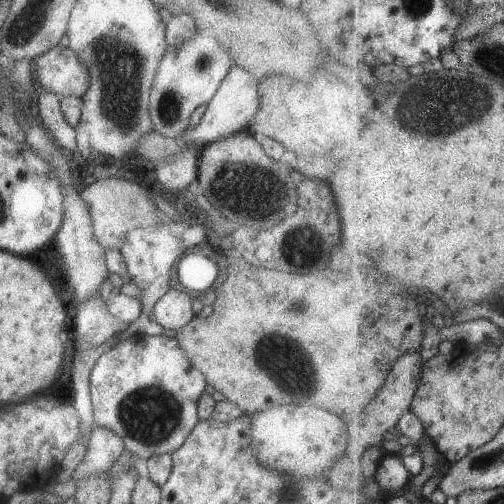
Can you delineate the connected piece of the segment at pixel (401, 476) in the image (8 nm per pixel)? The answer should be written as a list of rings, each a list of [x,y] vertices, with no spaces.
[[[399,454],[387,455],[379,464],[375,482],[379,484],[386,496],[394,495],[411,482],[411,472],[403,464],[403,458]]]

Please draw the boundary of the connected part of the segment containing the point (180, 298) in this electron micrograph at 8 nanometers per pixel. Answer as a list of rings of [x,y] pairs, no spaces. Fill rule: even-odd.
[[[167,289],[167,292],[155,301],[152,308],[152,319],[163,329],[179,330],[194,317],[191,310],[191,299],[192,294],[185,290]]]

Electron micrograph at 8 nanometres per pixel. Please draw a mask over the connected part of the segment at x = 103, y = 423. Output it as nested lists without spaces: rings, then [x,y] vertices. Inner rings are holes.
[[[138,332],[120,340],[107,352],[98,352],[89,375],[89,392],[93,408],[93,425],[107,428],[123,441],[124,450],[148,459],[150,456],[172,454],[185,442],[191,429],[198,423],[197,401],[205,392],[205,378],[193,368],[177,340],[165,335],[145,335]]]

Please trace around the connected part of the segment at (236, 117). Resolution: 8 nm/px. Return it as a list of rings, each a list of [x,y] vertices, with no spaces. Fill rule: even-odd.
[[[232,65],[229,72],[225,74],[225,78],[221,80],[215,94],[205,105],[205,112],[199,118],[199,122],[189,132],[183,134],[180,145],[183,146],[185,142],[195,142],[204,146],[227,135],[234,135],[239,130],[247,130],[257,108],[260,108],[258,81],[247,70]]]

